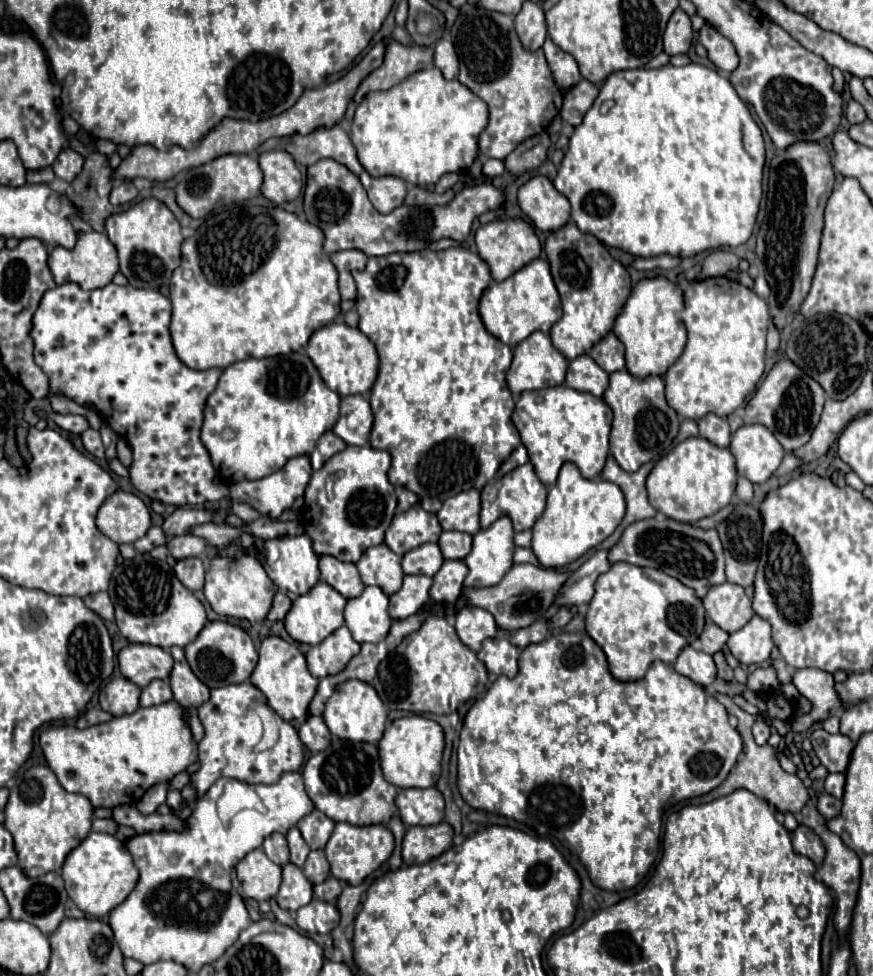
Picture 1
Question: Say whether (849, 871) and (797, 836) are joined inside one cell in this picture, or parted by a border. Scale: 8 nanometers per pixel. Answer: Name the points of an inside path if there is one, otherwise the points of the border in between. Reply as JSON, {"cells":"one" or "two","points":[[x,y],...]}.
{"cells":"two","points":[[802,823],[812,828],[819,835],[826,848],[825,859],[821,867],[816,867]]}

